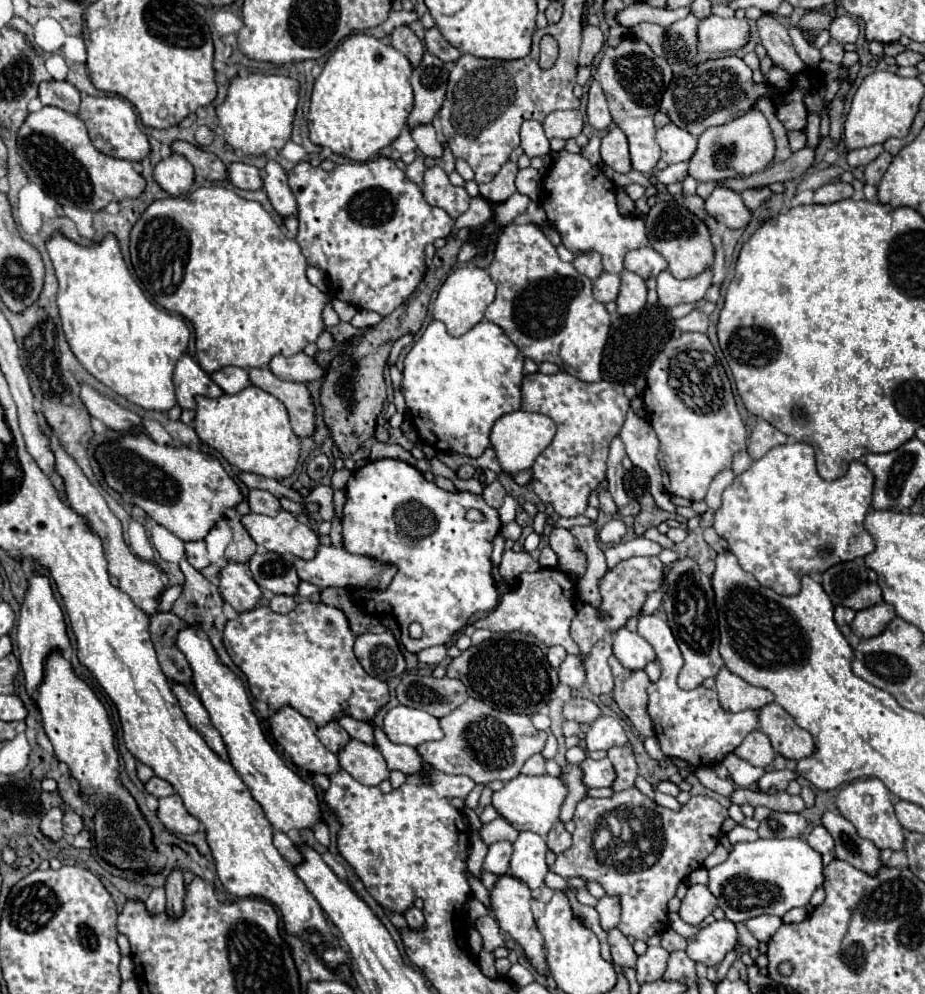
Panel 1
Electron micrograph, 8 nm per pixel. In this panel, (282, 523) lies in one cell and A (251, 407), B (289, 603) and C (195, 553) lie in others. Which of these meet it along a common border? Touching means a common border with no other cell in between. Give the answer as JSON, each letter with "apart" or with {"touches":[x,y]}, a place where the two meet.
{"A":"apart","B":"apart","C":"apart"}

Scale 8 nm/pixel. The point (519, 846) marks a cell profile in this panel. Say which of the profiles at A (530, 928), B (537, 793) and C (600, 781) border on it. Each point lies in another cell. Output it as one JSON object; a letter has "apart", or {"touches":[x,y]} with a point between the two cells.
{"A":{"touches":[520,879]},"B":{"touches":[533,831]},"C":"apart"}

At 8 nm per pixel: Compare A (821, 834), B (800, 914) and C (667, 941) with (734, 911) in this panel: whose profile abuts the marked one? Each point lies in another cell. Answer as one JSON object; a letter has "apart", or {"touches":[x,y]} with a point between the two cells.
{"A":{"touches":[816,851]},"B":{"touches":[795,907]},"C":"apart"}

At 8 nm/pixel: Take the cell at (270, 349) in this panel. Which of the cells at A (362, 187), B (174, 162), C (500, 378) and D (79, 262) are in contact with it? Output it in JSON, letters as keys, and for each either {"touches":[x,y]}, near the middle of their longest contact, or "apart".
{"A":{"touches":[301,252]},"B":{"touches":[182,196]},"C":"apart","D":{"touches":[155,304]}}

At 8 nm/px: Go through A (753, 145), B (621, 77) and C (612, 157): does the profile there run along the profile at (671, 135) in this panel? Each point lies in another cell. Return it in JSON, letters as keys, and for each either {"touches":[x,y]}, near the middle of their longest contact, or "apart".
{"A":{"touches":[695,151]},"B":{"touches":[657,143]},"C":"apart"}

